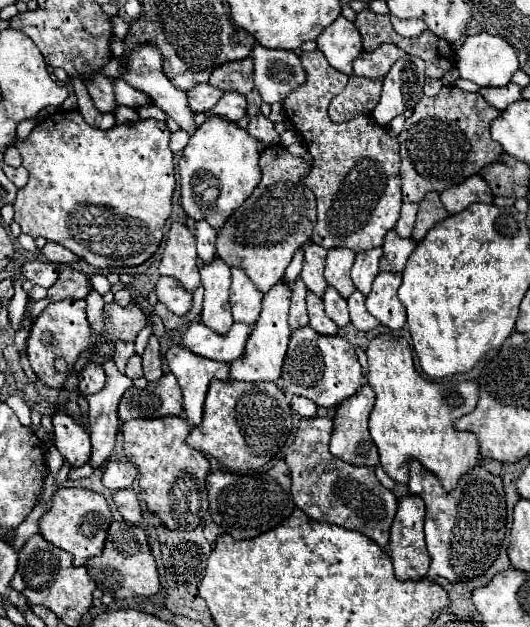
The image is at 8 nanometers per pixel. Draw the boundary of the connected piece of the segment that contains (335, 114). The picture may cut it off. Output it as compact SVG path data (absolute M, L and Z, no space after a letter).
M352 73L346 89L332 99L328 115L338 123L346 123L362 113L370 113L378 103L380 89L382 89L382 79L372 81Z

